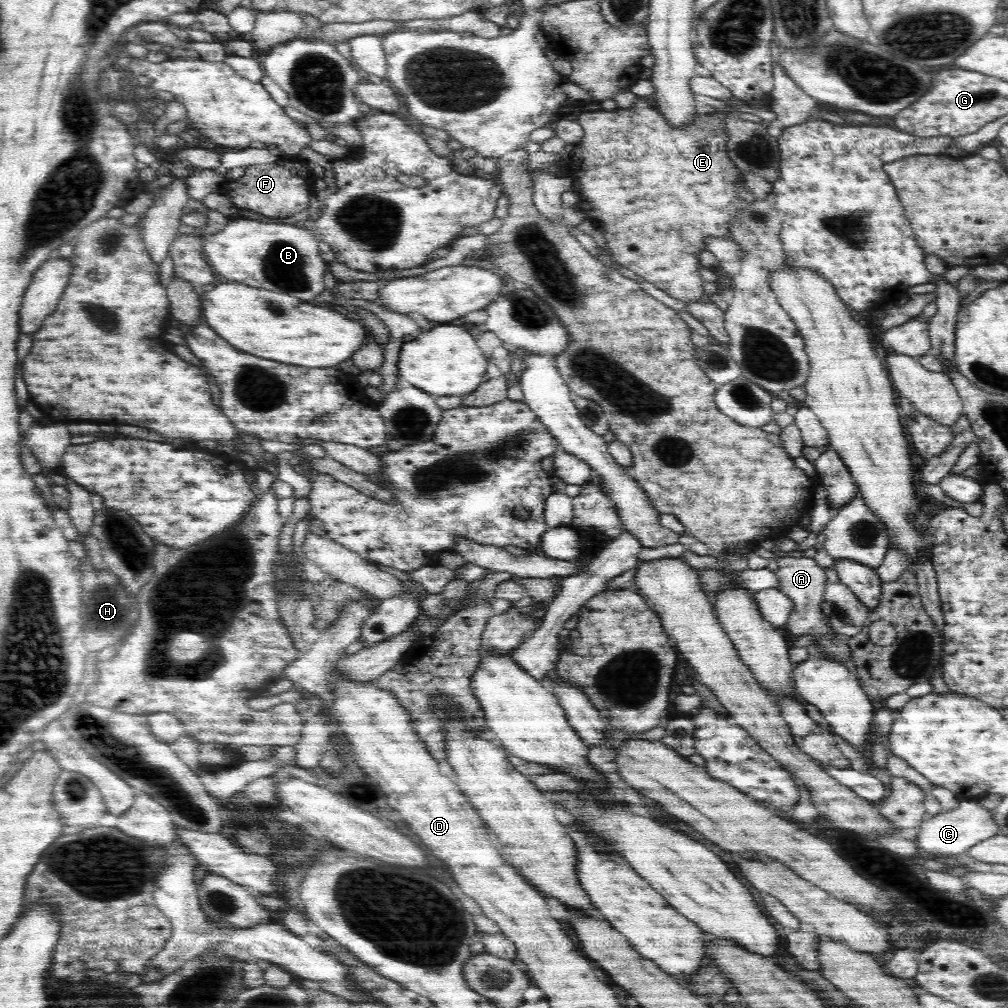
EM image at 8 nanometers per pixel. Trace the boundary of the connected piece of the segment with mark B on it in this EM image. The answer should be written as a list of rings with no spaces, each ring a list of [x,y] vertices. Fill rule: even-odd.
[[[244,217],[229,219],[215,234],[204,238],[205,260],[216,276],[275,292],[286,292],[294,298],[312,302],[326,290],[324,274],[328,264],[320,257],[319,241],[305,227],[285,223],[262,223]]]

